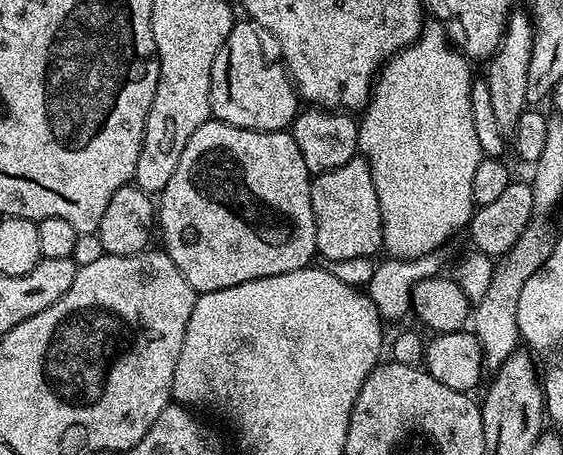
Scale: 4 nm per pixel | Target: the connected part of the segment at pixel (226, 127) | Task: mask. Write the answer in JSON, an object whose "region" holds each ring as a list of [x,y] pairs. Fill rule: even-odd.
{"region":[[[209,120],[203,122],[186,140],[186,148],[182,148],[182,156],[178,160],[178,168],[174,168],[174,176],[166,182],[166,188],[158,195],[158,234],[164,237],[162,249],[165,254],[178,264],[178,272],[186,276],[186,284],[195,290],[197,295],[206,292],[218,292],[222,288],[234,288],[234,284],[246,284],[250,280],[258,280],[266,276],[278,276],[282,272],[294,272],[304,266],[313,265],[316,253],[316,225],[314,224],[314,208],[310,200],[313,175],[306,168],[306,160],[302,160],[302,152],[298,152],[298,144],[294,144],[291,133],[282,130],[247,130],[231,126],[225,122]]]}

